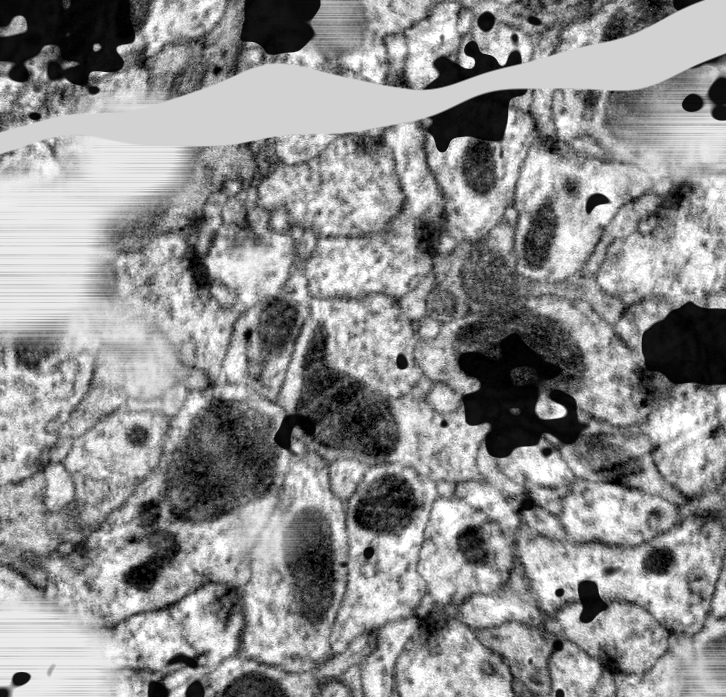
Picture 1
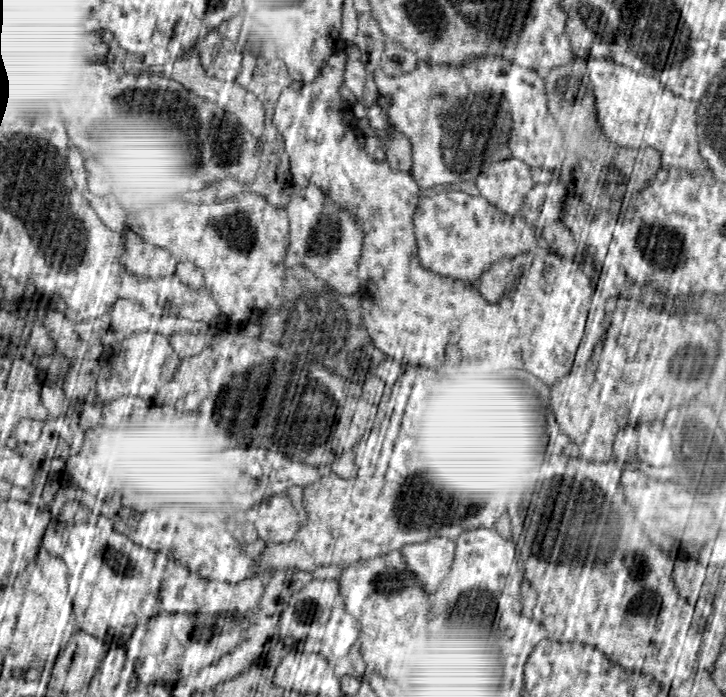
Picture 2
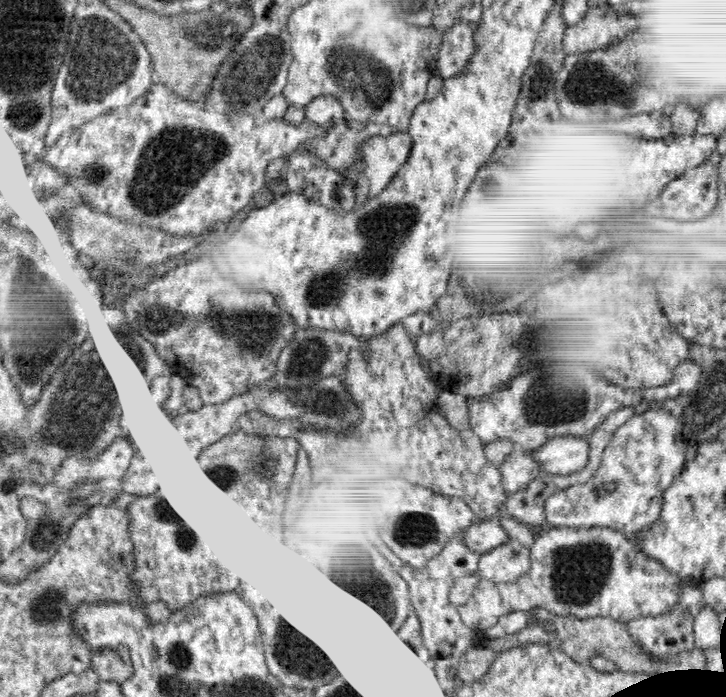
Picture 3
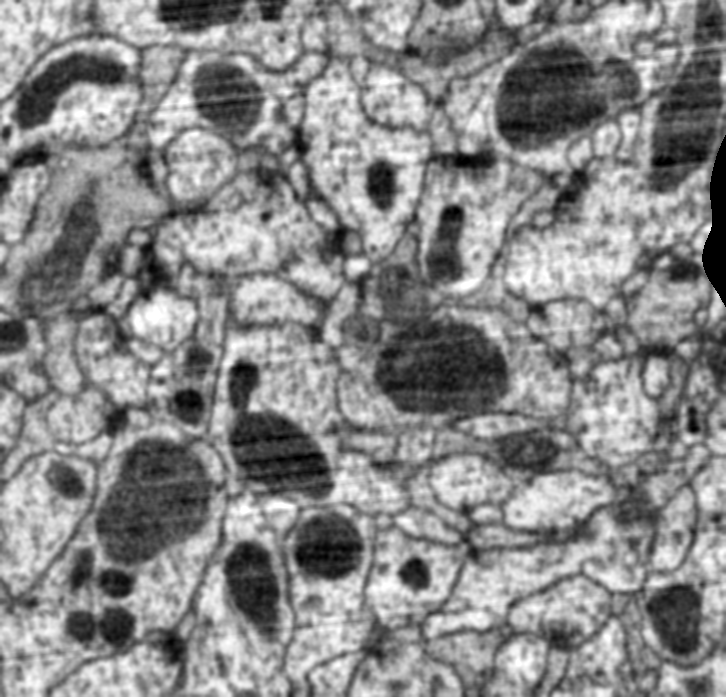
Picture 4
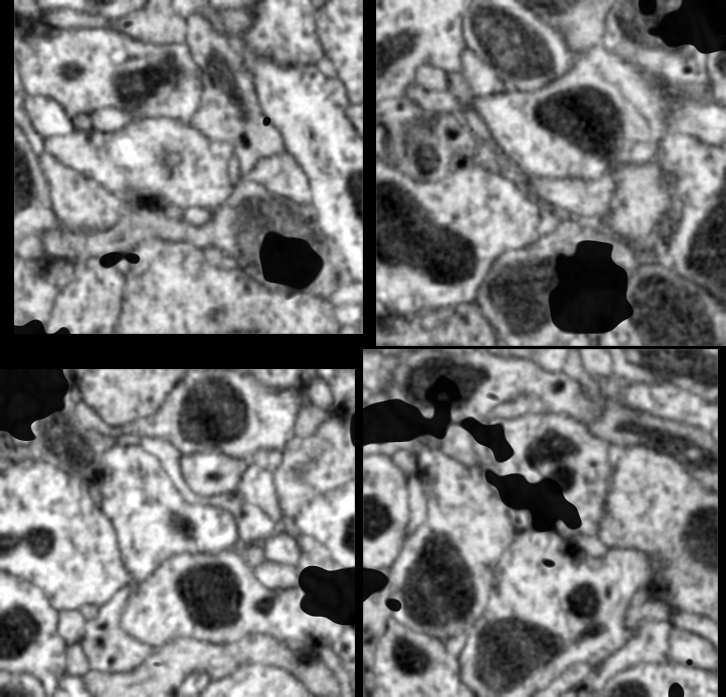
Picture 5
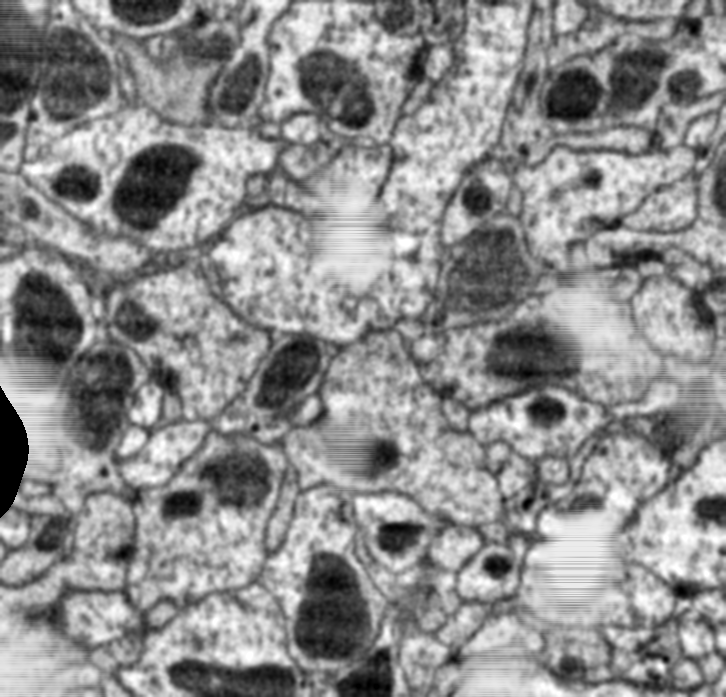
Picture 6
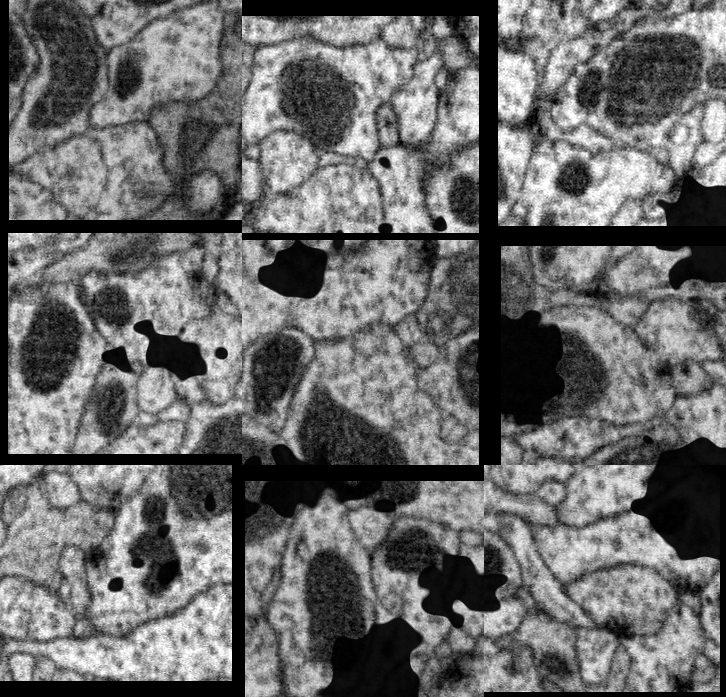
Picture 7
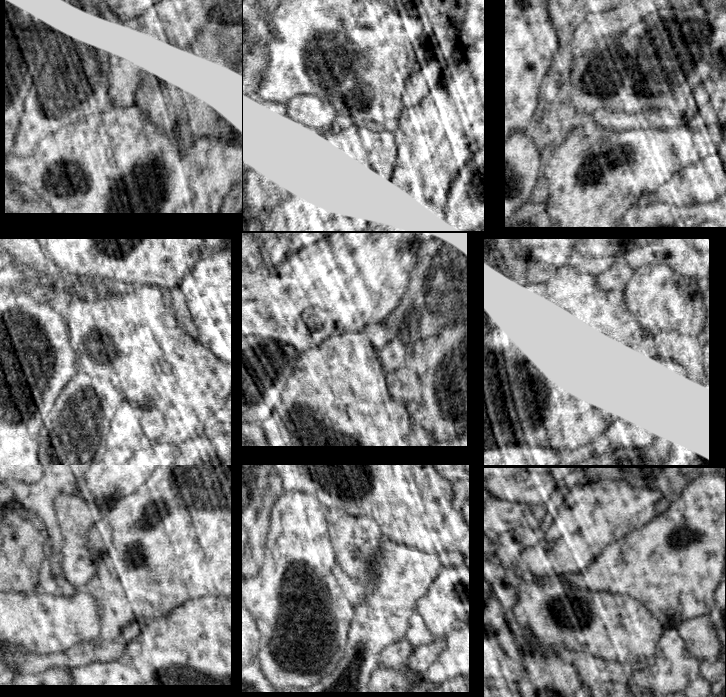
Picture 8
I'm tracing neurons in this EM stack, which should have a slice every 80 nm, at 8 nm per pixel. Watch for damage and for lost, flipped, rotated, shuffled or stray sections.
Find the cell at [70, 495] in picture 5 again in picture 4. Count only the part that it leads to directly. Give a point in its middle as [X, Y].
[617, 554]

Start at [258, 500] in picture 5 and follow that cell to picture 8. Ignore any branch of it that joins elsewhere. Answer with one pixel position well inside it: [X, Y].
[499, 516]

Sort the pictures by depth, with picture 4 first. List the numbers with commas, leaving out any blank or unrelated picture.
4, 1, 7, 2, 8, 6, 3, 5

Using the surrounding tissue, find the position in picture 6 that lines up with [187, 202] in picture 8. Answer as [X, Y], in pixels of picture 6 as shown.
[199, 193]

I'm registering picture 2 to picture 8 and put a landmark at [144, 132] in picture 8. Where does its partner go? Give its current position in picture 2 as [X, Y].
[651, 179]

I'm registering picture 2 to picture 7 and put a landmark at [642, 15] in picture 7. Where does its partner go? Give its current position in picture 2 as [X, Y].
[170, 69]

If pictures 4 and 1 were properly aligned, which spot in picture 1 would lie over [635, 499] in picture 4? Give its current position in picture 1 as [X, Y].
[703, 533]

